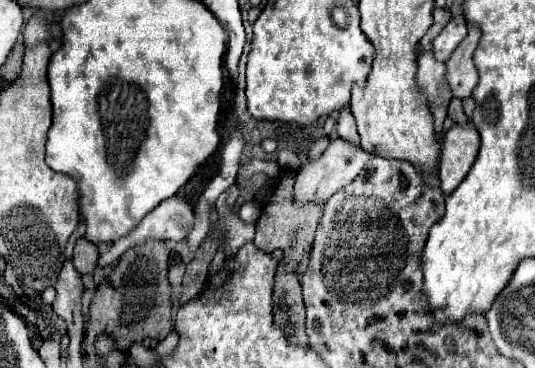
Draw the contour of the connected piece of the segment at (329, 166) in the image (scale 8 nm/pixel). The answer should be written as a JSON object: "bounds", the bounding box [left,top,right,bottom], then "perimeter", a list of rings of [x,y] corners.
{"bounds":[293,137,373,205],"perimeter":[[[339,137],[333,139],[319,159],[315,159],[311,163],[305,163],[297,171],[293,201],[297,201],[297,205],[309,203],[309,201],[313,201],[313,203],[325,203],[333,193],[337,193],[339,189],[343,189],[345,185],[349,185],[359,175],[359,171],[363,169],[365,161],[369,157],[373,157],[373,153],[365,153],[361,147],[353,149],[353,145],[345,145],[345,141],[341,141]]]}

